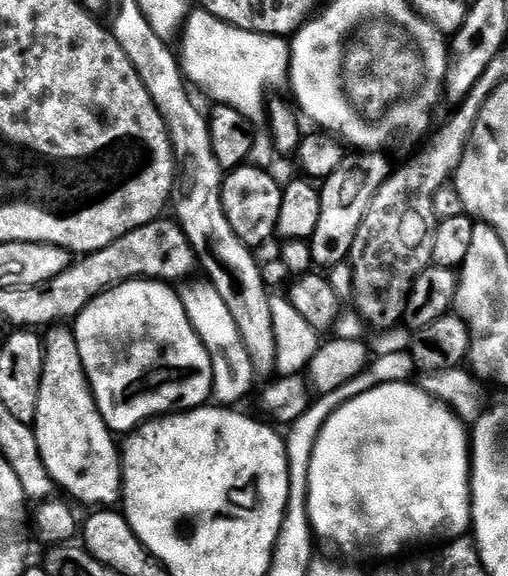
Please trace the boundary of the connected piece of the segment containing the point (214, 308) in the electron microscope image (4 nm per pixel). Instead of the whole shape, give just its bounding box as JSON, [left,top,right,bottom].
[179,282,258,405]

